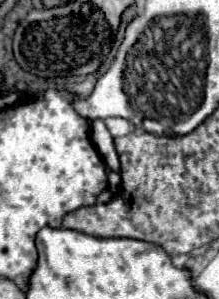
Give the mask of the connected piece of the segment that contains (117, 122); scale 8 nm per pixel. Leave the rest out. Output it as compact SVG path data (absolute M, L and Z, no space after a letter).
M109 118L105 119L104 122L113 137L124 136L130 128L135 128L132 123L122 118Z

